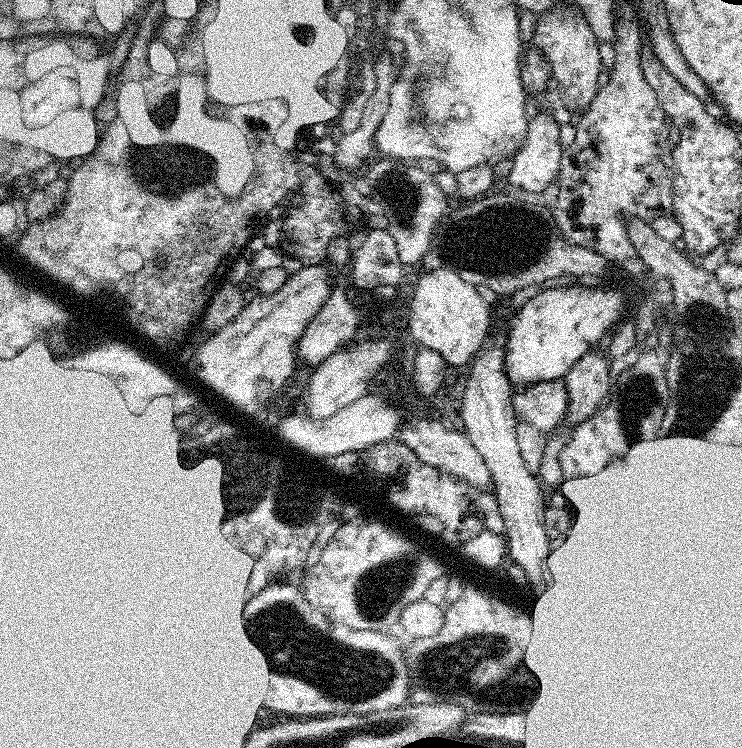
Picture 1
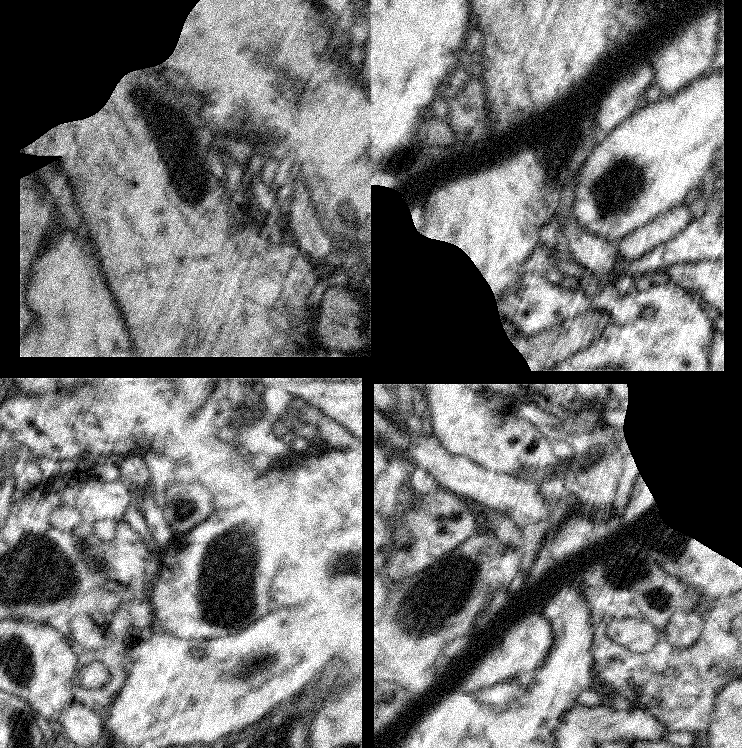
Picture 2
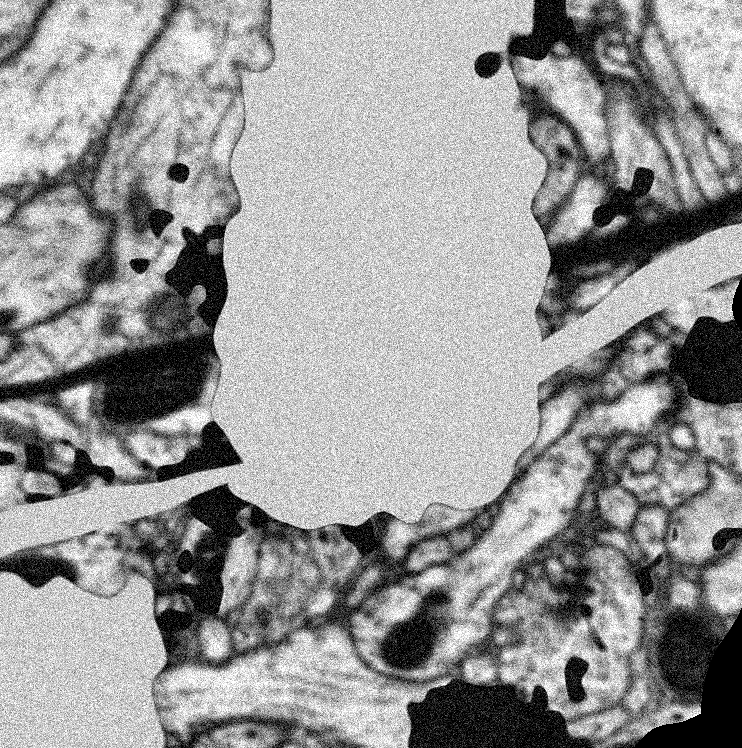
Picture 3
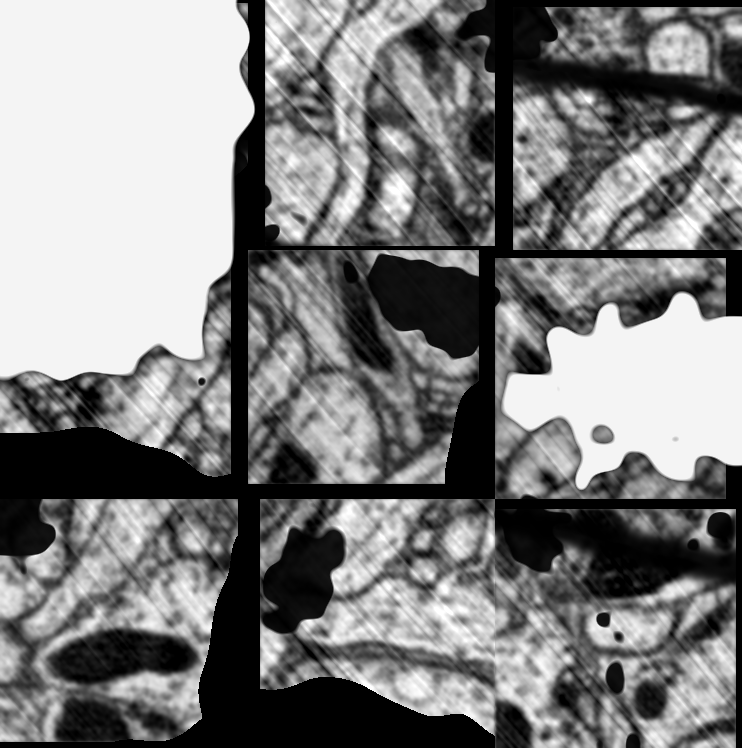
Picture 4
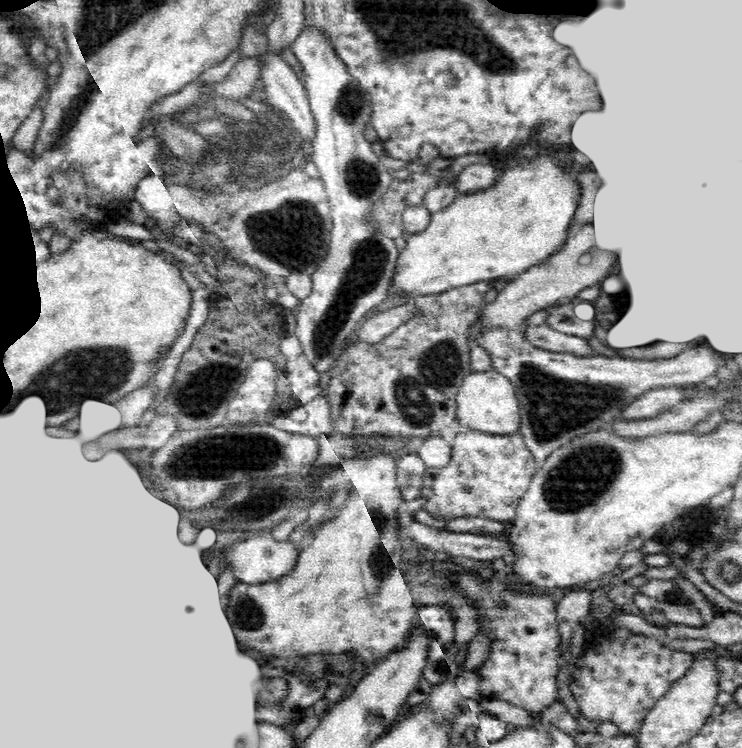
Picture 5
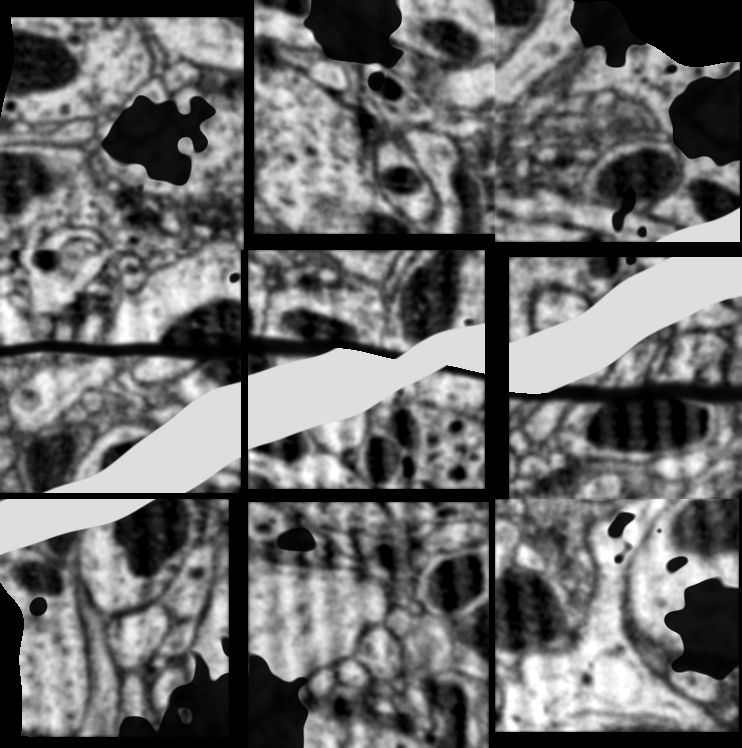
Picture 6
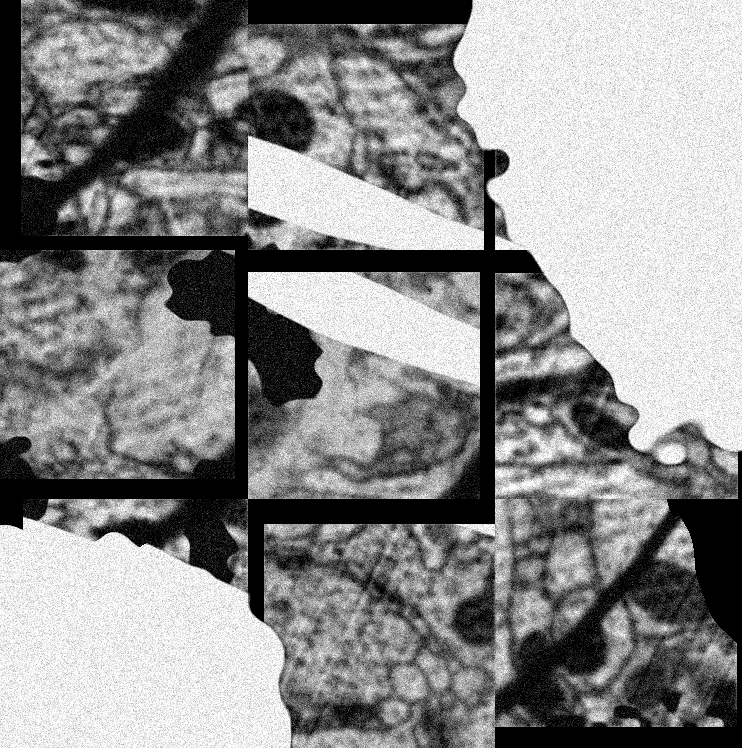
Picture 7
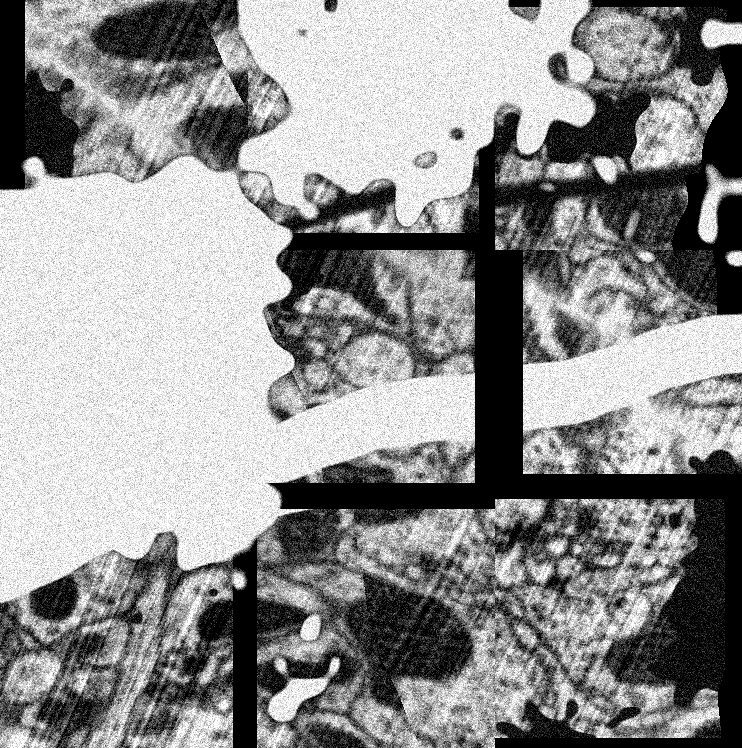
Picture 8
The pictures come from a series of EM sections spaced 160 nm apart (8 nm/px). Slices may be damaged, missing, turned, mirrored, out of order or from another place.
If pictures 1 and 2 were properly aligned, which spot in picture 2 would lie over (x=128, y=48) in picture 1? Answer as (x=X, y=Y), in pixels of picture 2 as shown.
(x=104, y=297)

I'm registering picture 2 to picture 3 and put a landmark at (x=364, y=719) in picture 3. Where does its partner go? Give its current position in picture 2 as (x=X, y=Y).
(x=227, y=697)

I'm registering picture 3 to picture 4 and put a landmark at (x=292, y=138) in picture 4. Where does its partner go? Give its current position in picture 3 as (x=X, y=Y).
(x=79, y=191)

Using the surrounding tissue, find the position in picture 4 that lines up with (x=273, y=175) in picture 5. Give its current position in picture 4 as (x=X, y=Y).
(x=464, y=68)

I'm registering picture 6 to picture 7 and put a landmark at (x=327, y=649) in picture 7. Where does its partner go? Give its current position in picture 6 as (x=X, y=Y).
(x=227, y=137)

